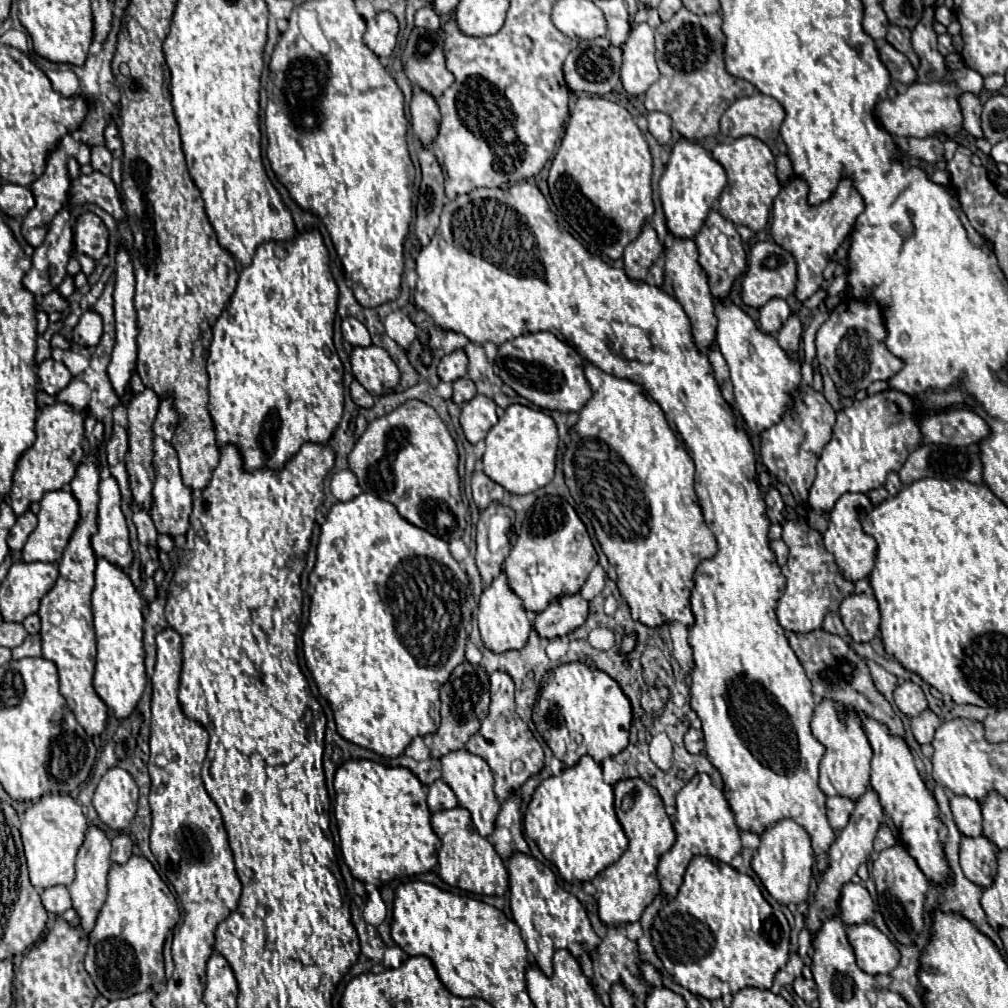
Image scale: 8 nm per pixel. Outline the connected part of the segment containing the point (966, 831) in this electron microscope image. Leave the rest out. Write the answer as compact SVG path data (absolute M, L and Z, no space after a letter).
M954 795L950 799L950 809L962 835L968 837L982 835L982 813L980 803L976 799L970 799L966 795Z

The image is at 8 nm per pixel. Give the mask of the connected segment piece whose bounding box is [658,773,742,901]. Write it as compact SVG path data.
M696 773L676 795L674 829L676 829L676 843L660 857L660 865L658 865L658 879L662 885L662 893L666 895L666 901L676 897L686 865L694 855L708 855L712 859L730 863L732 857L742 851L740 829L734 821L734 813L724 797L724 791L718 789L712 783L710 775L706 773Z

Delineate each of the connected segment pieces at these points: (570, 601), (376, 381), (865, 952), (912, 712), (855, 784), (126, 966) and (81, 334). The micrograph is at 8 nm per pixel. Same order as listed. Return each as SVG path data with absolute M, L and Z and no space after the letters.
M576 593L576 595L562 595L554 599L548 609L538 613L534 629L542 633L542 637L564 637L584 625L588 617L588 601Z
M378 345L354 347L350 353L354 377L374 395L390 393L400 381L400 371L392 357Z
M852 925L848 941L856 953L858 967L870 975L890 973L900 961L900 951L874 925Z
M906 681L906 683L896 687L894 701L896 701L898 709L908 717L916 717L918 713L922 713L922 709L928 707L922 689L912 681Z
M822 699L814 707L812 715L812 735L826 747L826 755L820 763L820 789L826 795L844 795L858 799L870 785L872 747L864 733L864 713L854 707L844 707L844 717L840 717L838 707L838 701Z
M132 855L124 865L112 863L108 871L108 897L88 935L90 943L84 963L100 995L112 1001L164 981L164 941L178 919L180 909L176 897L146 857Z
M88 309L80 317L78 325L72 329L72 341L76 345L98 345L100 337L102 337L102 317L96 311Z

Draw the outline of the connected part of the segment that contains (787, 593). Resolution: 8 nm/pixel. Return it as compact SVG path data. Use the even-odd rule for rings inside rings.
M786 521L782 529L782 541L788 545L790 555L788 563L782 567L786 589L778 601L776 615L784 629L794 633L810 633L822 627L824 615L828 611L840 607L840 603L854 591L854 583L842 575L834 557L826 551L822 535L806 521Z

